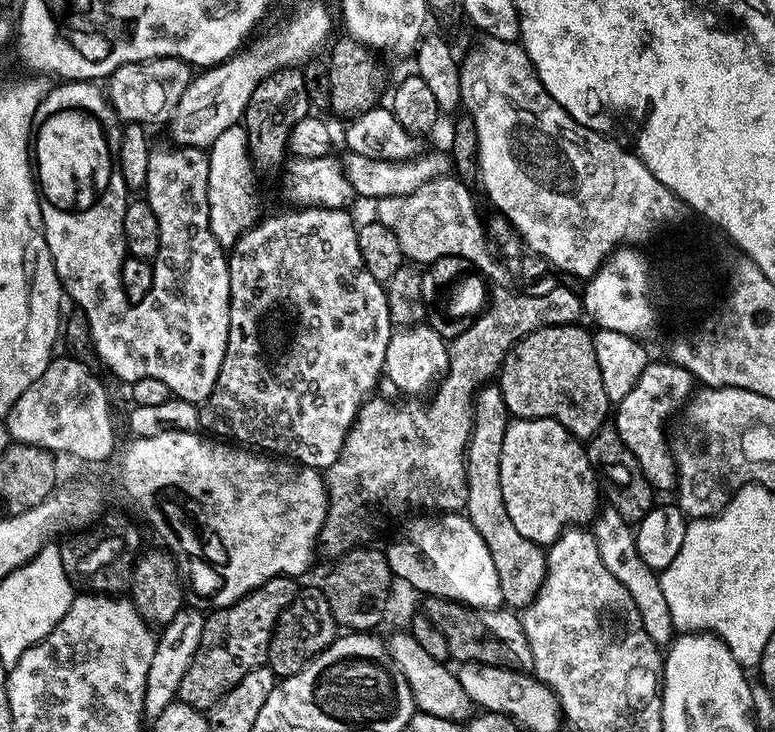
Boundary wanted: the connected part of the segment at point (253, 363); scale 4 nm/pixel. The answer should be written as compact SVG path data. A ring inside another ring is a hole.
M289 207L289 212L265 215L248 231L240 235L239 242L230 250L230 326L226 354L218 370L218 382L200 408L200 428L205 433L225 441L235 441L240 446L251 446L268 454L279 454L306 468L326 470L340 454L352 423L365 400L373 395L376 383L382 380L385 371L386 350L394 333L394 325L388 309L388 294L385 285L364 269L362 250L358 250L358 224L352 221L351 211L343 208Z

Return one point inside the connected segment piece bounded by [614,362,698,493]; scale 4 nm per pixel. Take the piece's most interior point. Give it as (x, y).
(661, 389)

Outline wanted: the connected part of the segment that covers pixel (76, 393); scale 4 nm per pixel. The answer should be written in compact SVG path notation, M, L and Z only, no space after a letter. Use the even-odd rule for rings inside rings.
M57 355L46 366L42 378L32 383L8 412L6 425L11 439L18 444L37 444L53 454L65 452L80 460L104 460L112 451L115 453L116 432L112 429L112 408L108 405L108 392L96 375L93 369L82 366L82 362L73 360L71 356Z

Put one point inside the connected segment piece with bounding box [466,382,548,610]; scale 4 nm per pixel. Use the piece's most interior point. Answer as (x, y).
(521, 564)

